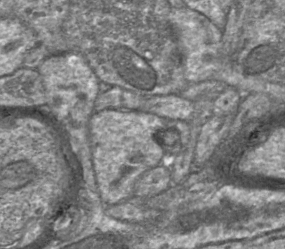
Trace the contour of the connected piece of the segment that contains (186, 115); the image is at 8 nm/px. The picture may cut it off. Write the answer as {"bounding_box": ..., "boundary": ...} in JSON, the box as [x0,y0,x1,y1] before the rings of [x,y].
{"bounding_box":[139,94,194,122],"boundary":[[[180,94],[155,95],[145,97],[139,110],[168,120],[190,122],[194,111],[194,101],[185,99]]]}

